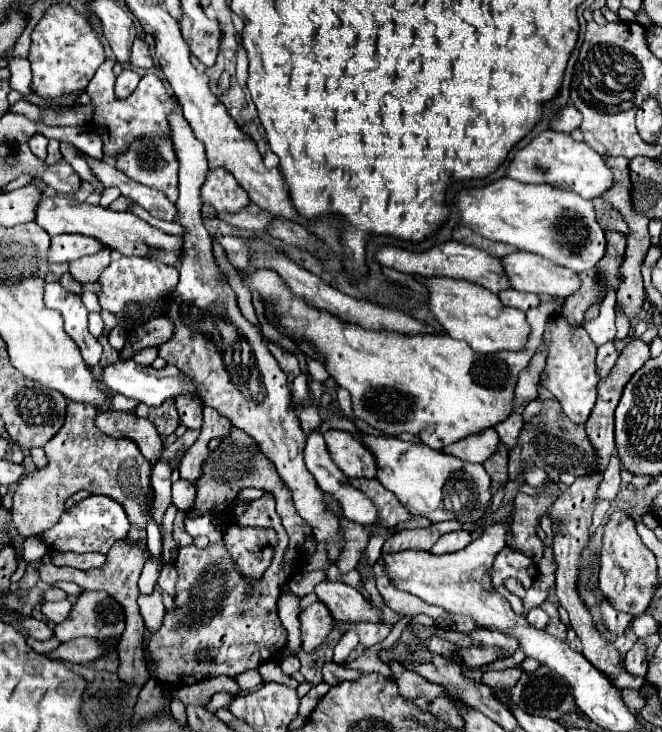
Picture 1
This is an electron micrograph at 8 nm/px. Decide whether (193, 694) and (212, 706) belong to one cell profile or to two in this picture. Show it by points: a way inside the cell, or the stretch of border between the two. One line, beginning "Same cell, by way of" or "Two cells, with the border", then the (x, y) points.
Two cells, with the border (205, 707), (210, 702), (211, 698), (218, 692), (227, 692), (229, 694), (233, 694), (233, 696), (236, 697)

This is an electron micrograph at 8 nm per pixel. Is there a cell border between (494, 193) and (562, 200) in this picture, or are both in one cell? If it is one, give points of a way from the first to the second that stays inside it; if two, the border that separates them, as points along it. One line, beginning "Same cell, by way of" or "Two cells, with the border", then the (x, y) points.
Same cell, by way of (526, 195)

